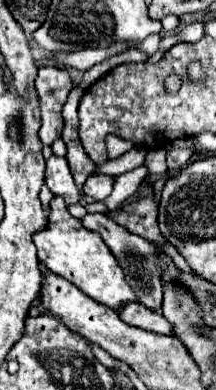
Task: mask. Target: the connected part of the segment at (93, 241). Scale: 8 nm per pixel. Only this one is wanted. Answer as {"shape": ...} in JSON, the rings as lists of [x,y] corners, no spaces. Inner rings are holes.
{"shape":[[[53,196],[53,200],[49,202],[49,222],[43,230],[33,234],[33,244],[37,246],[37,258],[41,264],[45,264],[51,272],[73,282],[79,290],[83,290],[99,304],[105,304],[119,312],[125,302],[137,300],[133,296],[133,290],[125,282],[119,262],[111,254],[103,238],[97,232],[87,230],[81,220],[71,216],[61,196]]]}

